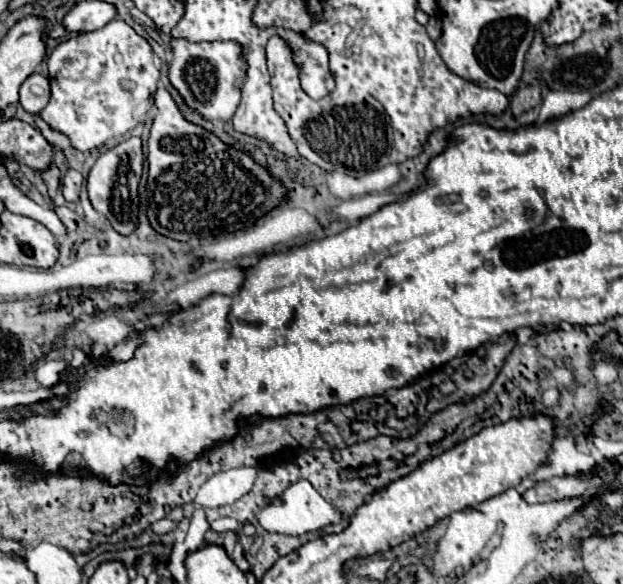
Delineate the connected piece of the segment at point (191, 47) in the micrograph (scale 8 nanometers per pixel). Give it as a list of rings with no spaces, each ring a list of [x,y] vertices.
[[[173,39],[171,49],[173,61],[169,65],[169,79],[179,89],[185,103],[195,107],[207,119],[229,121],[237,111],[241,87],[245,83],[245,59],[241,59],[241,47],[225,41],[191,43],[185,39]]]

